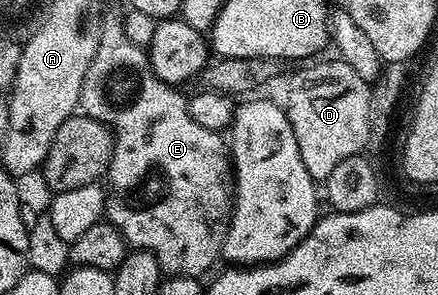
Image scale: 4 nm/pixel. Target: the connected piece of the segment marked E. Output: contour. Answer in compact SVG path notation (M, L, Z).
M117 19L105 21L102 37L98 43L96 54L92 58L92 66L88 66L88 74L84 74L84 86L82 87L82 99L80 108L85 115L91 116L96 122L106 125L114 138L114 153L110 159L110 169L106 172L104 180L108 185L106 193L105 219L126 239L131 249L143 248L146 252L156 254L163 273L166 276L197 276L205 277L205 272L219 262L222 256L222 247L226 241L226 235L230 229L230 217L234 215L234 201L236 199L236 177L232 163L232 153L221 131L205 129L189 114L187 97L181 96L179 89L172 84L165 84L150 68L150 58L147 49L128 42L121 23Z

